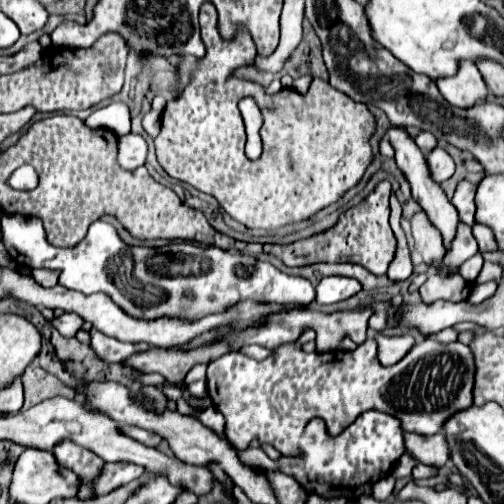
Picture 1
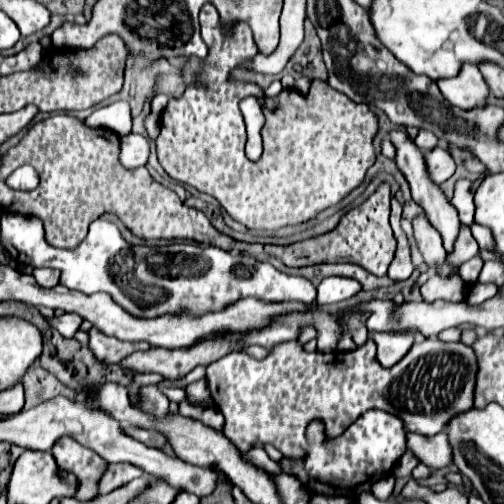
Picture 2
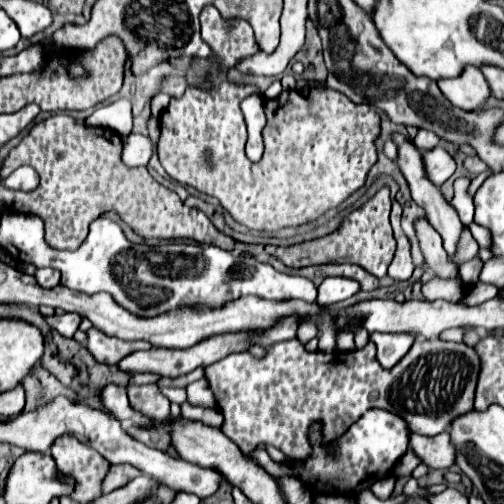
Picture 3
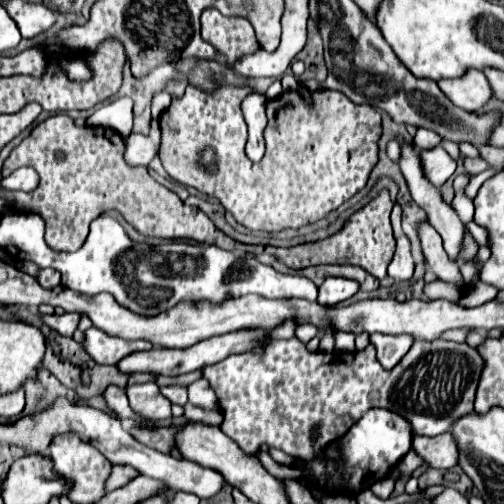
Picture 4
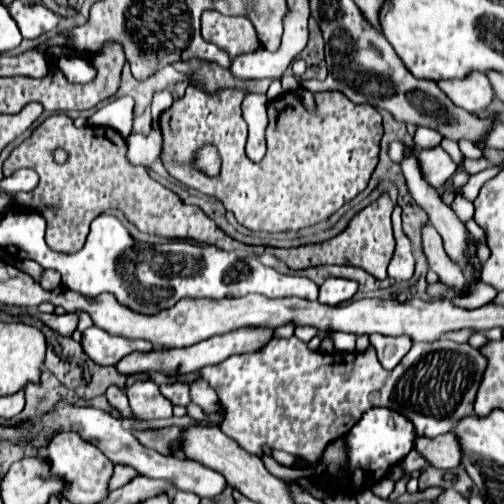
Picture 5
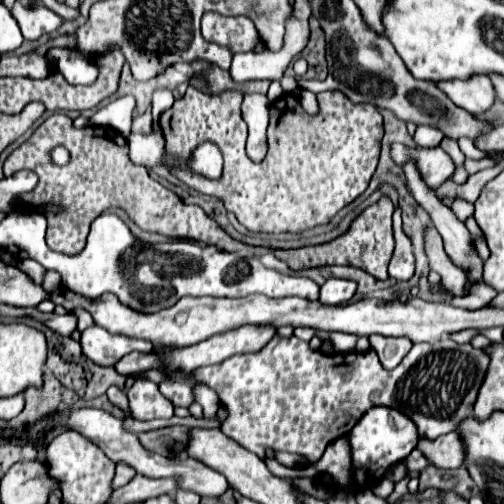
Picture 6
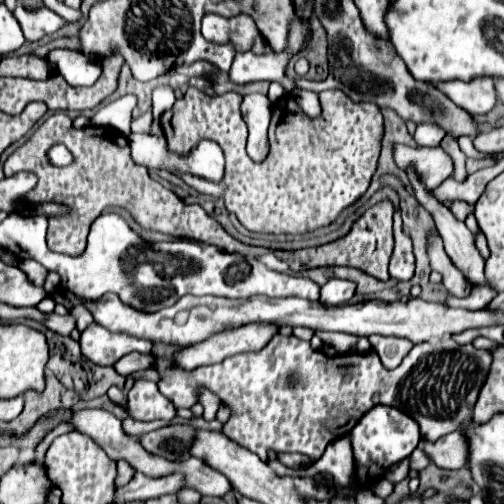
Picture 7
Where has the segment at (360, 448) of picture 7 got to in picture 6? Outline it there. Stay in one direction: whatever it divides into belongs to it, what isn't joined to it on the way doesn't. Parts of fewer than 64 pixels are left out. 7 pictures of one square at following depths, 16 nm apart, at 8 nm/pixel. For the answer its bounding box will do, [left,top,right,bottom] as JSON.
[350,406,420,490]

